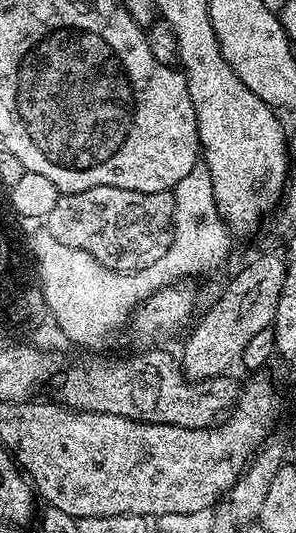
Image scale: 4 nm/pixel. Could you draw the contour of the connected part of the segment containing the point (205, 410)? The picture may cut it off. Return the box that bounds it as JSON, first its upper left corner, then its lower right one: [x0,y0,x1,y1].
[64,351,238,427]

